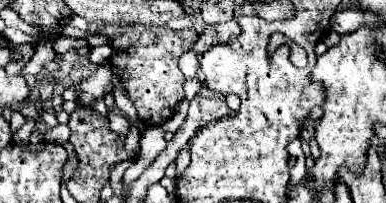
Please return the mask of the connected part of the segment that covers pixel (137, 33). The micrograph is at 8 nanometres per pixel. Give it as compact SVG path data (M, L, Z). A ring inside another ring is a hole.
M133 24L133 26L103 26L99 30L99 34L107 34L107 36L113 38L111 40L113 54L111 54L109 62L111 62L113 74L125 84L127 96L133 102L133 106L135 106L137 116L141 118L141 122L157 126L157 124L163 124L159 120L171 118L173 112L175 112L175 106L183 100L183 72L179 70L177 62L179 62L181 54L191 49L197 41L199 34L194 29L189 28L184 30L169 30L169 28L163 28L163 26L145 28L145 26L137 26L137 24Z

